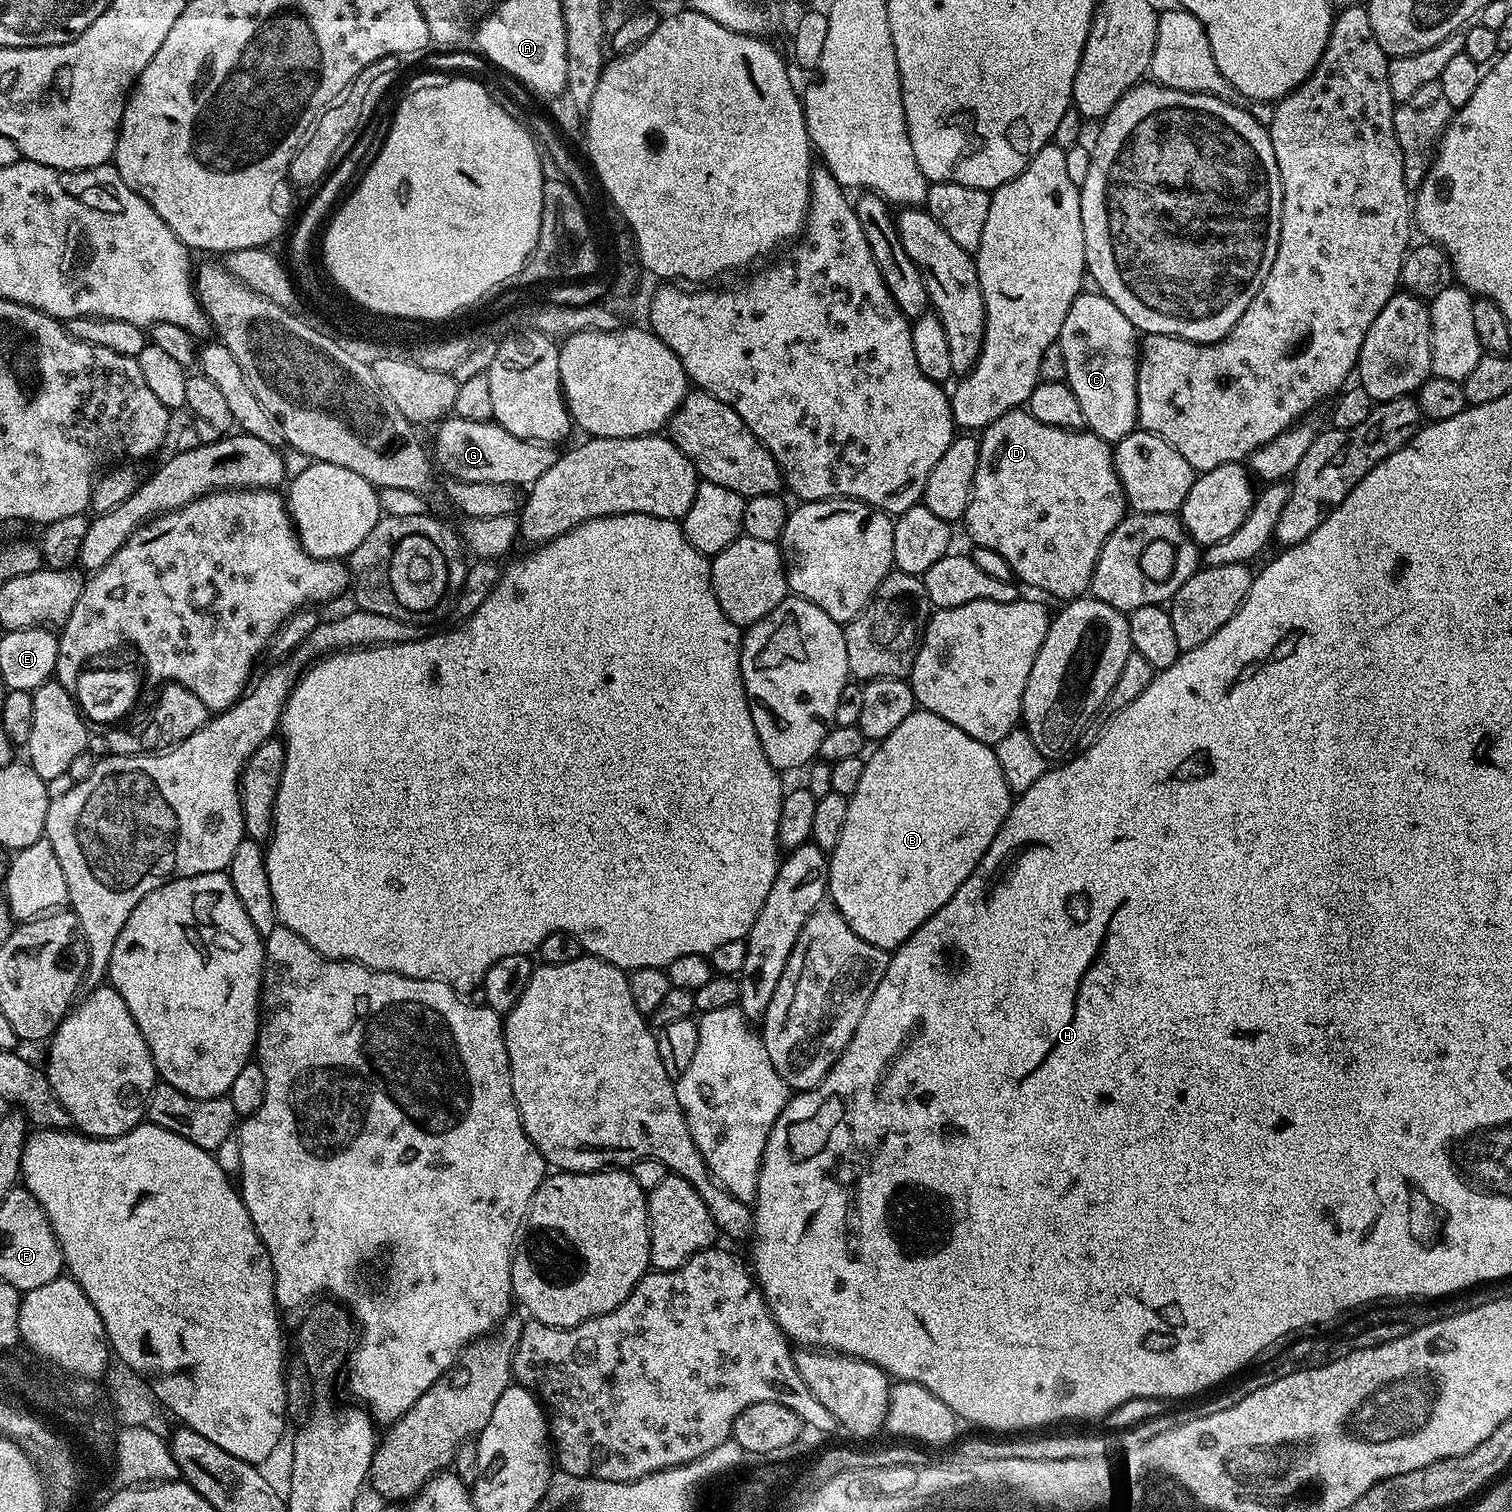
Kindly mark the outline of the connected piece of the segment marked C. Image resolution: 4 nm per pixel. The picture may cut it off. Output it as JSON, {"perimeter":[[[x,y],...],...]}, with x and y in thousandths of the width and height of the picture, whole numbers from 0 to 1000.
{"perimeter":[[[715,192],[708,202],[702,213],[700,229],[704,237],[704,247],[706,257],[713,265],[718,281],[725,288],[737,292],[752,282],[751,277],[751,241],[753,240],[753,218],[749,212],[727,192]]]}

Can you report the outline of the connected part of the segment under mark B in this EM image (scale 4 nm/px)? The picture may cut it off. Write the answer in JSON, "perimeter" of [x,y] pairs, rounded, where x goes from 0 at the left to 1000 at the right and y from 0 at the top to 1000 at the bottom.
{"perimeter":[[[604,470],[585,489],[579,493],[579,498],[571,503],[570,515],[567,517],[567,522],[561,527],[561,535],[560,536],[560,544],[557,546],[557,552],[554,557],[549,562],[549,568],[546,571],[546,590],[549,593],[556,606],[558,608],[562,615],[569,622],[576,624],[580,628],[592,628],[598,622],[604,619],[611,610],[616,606],[620,601],[639,583],[639,581],[646,575],[646,571],[651,567],[651,563],[655,560],[655,557],[660,552],[660,549],[664,545],[667,536],[671,531],[670,524],[667,522],[667,518],[663,512],[663,507],[660,507],[660,501],[657,495],[649,489],[642,488],[634,480],[626,478],[617,471]]]}

